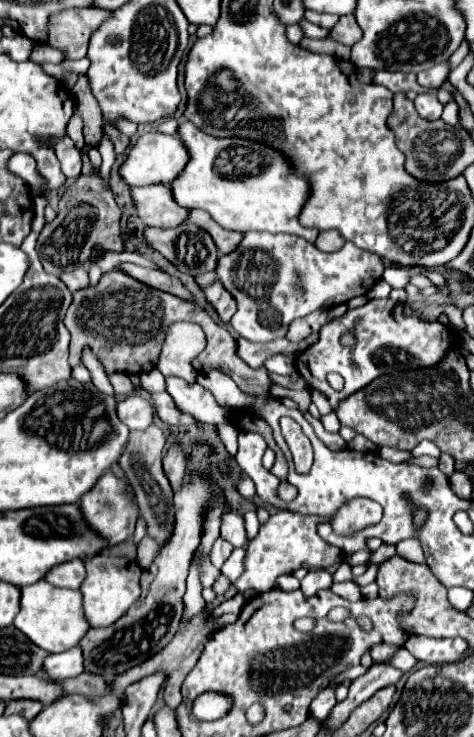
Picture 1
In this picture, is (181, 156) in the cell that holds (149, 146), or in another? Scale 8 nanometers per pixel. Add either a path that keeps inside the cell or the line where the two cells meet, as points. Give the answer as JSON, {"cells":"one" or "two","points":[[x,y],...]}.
{"cells":"one","points":[[165,150]]}

